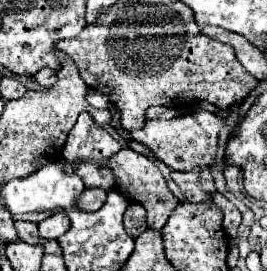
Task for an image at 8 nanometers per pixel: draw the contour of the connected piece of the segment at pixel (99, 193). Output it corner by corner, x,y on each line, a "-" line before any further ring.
86,188
78,198
76,198
76,208
84,210
84,212
94,212
100,210
106,202
106,190
102,188

